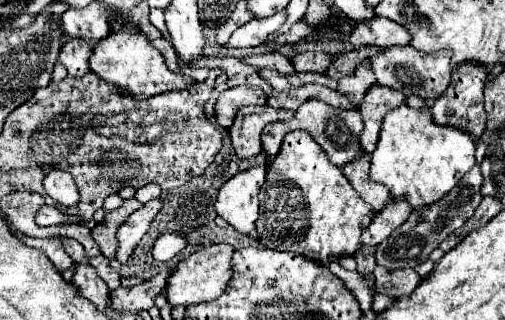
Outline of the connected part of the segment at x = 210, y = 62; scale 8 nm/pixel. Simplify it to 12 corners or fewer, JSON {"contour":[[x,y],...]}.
{"contour":[[205,56],[194,68],[223,69],[226,84],[273,88],[259,78],[259,71],[241,59]]}

